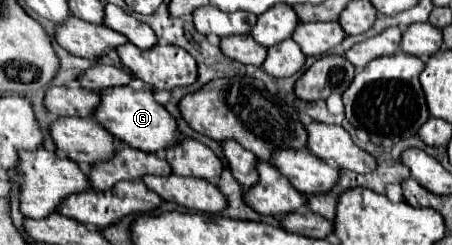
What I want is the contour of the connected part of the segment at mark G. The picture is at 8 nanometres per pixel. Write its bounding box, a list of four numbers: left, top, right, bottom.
[95,86,181,152]

